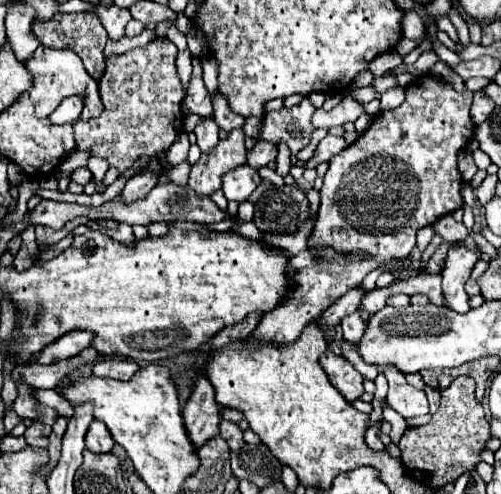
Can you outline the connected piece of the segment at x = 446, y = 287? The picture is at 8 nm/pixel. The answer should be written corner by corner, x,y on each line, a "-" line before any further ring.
458,245
458,247
450,247
448,249
448,257
446,257
446,267
442,271
442,291
446,297
446,303
450,309
458,311
458,313
468,313
468,295
464,291
466,281
472,275
474,265
480,259
480,247
468,249
466,245

